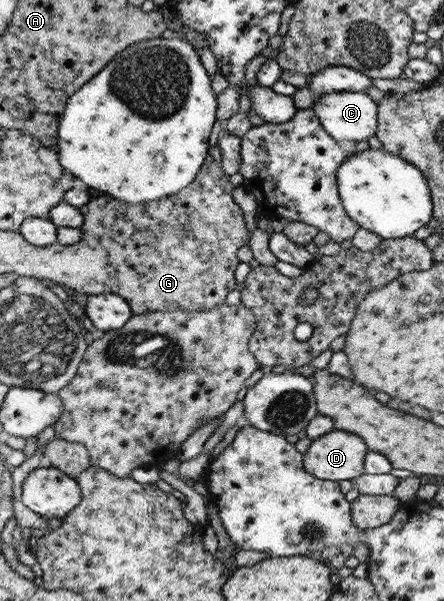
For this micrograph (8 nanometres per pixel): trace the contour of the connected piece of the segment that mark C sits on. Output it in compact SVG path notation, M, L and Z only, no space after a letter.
M365 92L323 93L310 107L322 129L336 141L364 141L375 135L377 128L377 104Z

